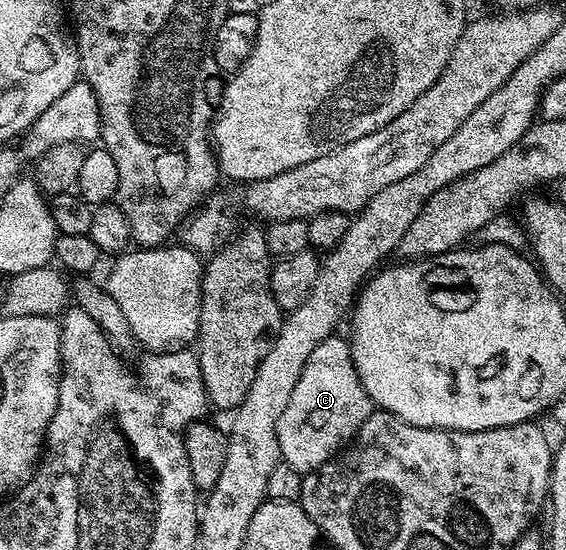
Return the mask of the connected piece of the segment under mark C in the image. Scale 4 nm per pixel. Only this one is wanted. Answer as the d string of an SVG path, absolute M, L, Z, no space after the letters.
M328 338L312 349L312 357L308 357L292 397L288 397L288 409L278 422L282 462L303 473L316 471L334 458L376 410L354 368L349 342L338 338Z

